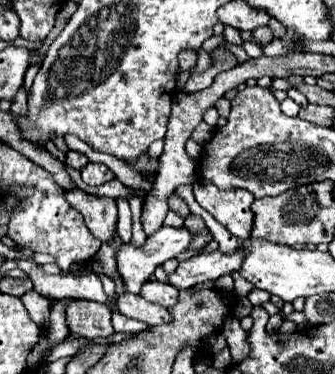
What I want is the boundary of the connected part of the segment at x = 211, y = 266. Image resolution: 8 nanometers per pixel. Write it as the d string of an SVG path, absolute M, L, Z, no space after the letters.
M239 245L233 253L223 253L215 249L211 253L195 255L179 263L177 271L169 275L169 283L177 289L189 289L197 283L217 281L221 275L231 275L235 271L241 271L245 255L247 251L243 249L243 245Z

